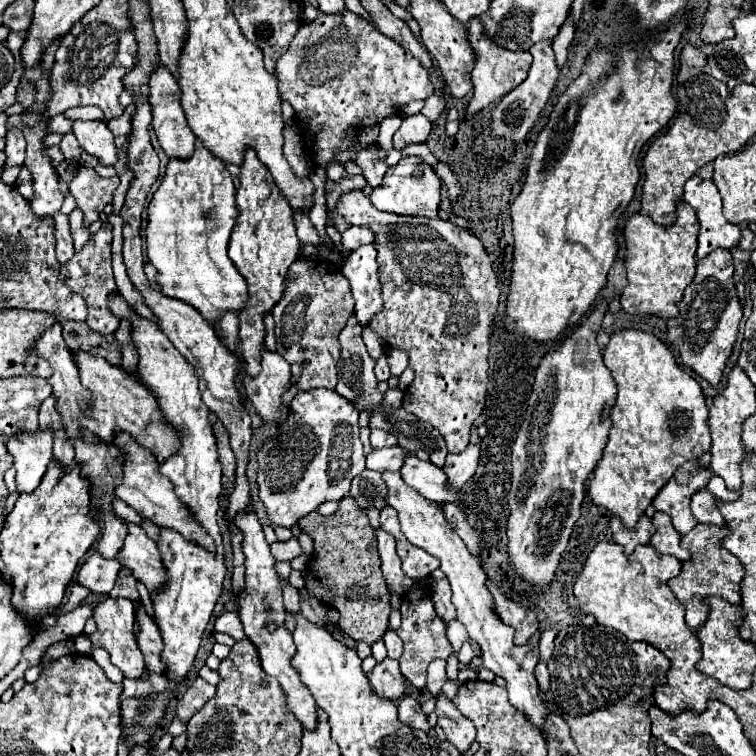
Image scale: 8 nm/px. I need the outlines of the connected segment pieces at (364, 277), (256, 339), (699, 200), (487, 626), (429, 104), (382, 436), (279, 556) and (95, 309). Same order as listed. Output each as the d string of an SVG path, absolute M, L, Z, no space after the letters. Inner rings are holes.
M374 244L360 246L344 258L342 274L348 278L352 296L356 300L356 316L362 326L368 326L370 318L380 312L380 284L378 284L378 264Z
M246 148L244 160L240 164L240 188L236 194L238 218L230 236L228 256L238 268L238 272L248 282L248 300L238 314L240 320L240 358L246 364L246 372L256 376L260 372L260 350L264 342L264 312L270 312L272 306L282 298L284 280L288 266L296 260L300 242L296 236L296 226L292 220L292 208L282 196L268 168L258 160L252 148Z
M692 176L686 182L686 186L684 186L682 200L688 202L696 210L696 216L698 216L698 222L700 222L700 232L698 232L698 258L708 256L716 248L732 248L732 246L738 244L738 240L740 240L740 226L730 224L724 218L724 214L722 214L722 198L720 198L718 188L716 188L716 184L712 180L704 180L700 176Z
M384 472L382 478L388 486L388 504L398 510L400 526L404 536L418 548L426 550L434 558L440 560L440 570L446 574L446 578L452 584L452 604L456 606L458 620L464 624L468 636L476 640L482 648L482 666L486 670L492 670L496 676L506 680L506 690L510 694L510 704L524 714L524 718L538 728L542 734L544 724L550 718L550 710L546 702L538 694L538 682L534 678L534 666L538 664L538 638L540 632L536 632L526 646L514 644L514 630L506 624L502 624L500 616L496 616L494 598L490 596L490 590L486 588L486 574L478 564L478 558L474 558L468 548L462 544L462 540L456 536L456 532L448 526L444 520L444 512L438 510L432 502L422 498L414 488L406 486L402 476L398 472Z
M432 94L430 98L426 98L426 106L422 108L422 114L430 120L430 122L436 122L436 118L442 114L444 110L444 100L436 94Z
M374 430L370 434L370 444L372 448L388 448L388 446L396 446L396 438L392 434L388 434L386 430Z
M290 538L288 542L274 542L274 544L270 544L270 548L272 548L272 554L276 560L288 560L290 562L292 558L304 554L304 550L300 548L300 542L296 538Z
M104 224L90 240L88 244L76 252L72 256L72 260L68 260L66 264L62 264L60 268L60 276L62 280L74 290L78 292L84 300L86 300L86 306L88 306L88 318L86 318L86 324L90 330L94 332L100 332L100 334L114 334L120 320L110 314L108 306L106 306L106 296L116 290L116 284L114 284L114 276L112 276L112 258L110 258L110 242L112 242L112 226L110 224Z

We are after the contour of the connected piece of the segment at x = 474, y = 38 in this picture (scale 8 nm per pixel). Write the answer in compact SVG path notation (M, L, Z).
M472 18L468 24L468 42L474 50L474 68L472 68L472 84L474 84L474 92L472 92L472 98L468 102L468 108L466 108L466 116L468 118L474 118L478 112L482 112L484 108L488 108L490 104L498 102L504 94L508 94L510 90L514 90L518 84L522 84L528 76L528 70L530 70L530 62L532 62L532 56L530 52L510 52L506 48L500 48L496 46L488 36L482 34L482 26L478 22L478 18Z

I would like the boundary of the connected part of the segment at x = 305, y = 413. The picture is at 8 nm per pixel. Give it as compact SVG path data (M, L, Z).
M312 388L312 390L300 390L290 402L290 408L294 410L294 418L290 418L278 430L278 436L272 436L258 452L260 500L264 502L272 524L286 528L292 528L302 516L316 510L322 502L344 498L350 490L352 478L364 470L364 446L360 442L360 426L358 426L360 412L358 408L354 408L354 404L350 404L350 400L338 396L336 390Z

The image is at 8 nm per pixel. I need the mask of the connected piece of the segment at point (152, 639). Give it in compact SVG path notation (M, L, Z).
M142 602L136 604L136 620L138 620L136 642L138 642L138 648L140 648L142 656L144 656L146 670L162 674L162 670L164 670L164 664L162 664L162 660L160 660L162 636L160 636L160 632L158 632L158 626L154 624L154 620L146 614Z

